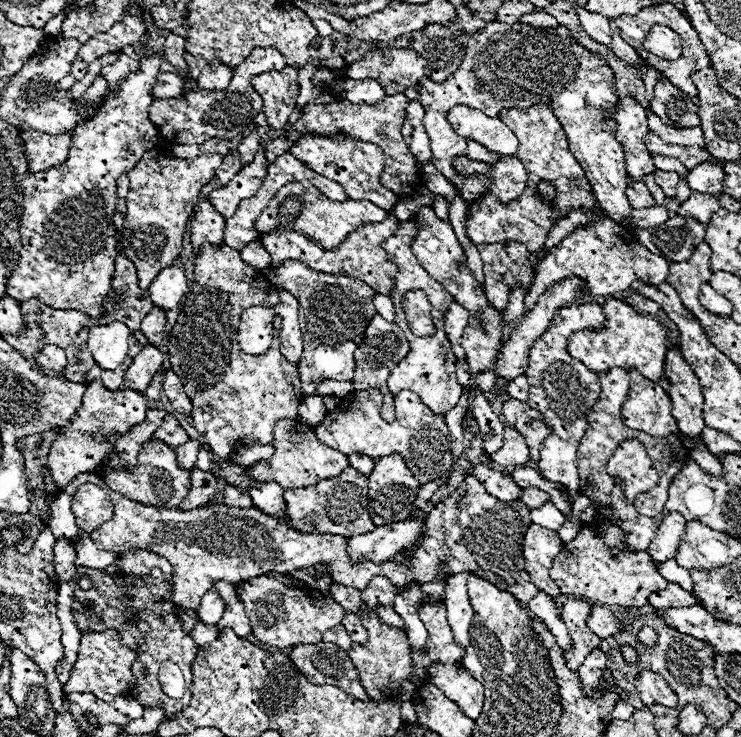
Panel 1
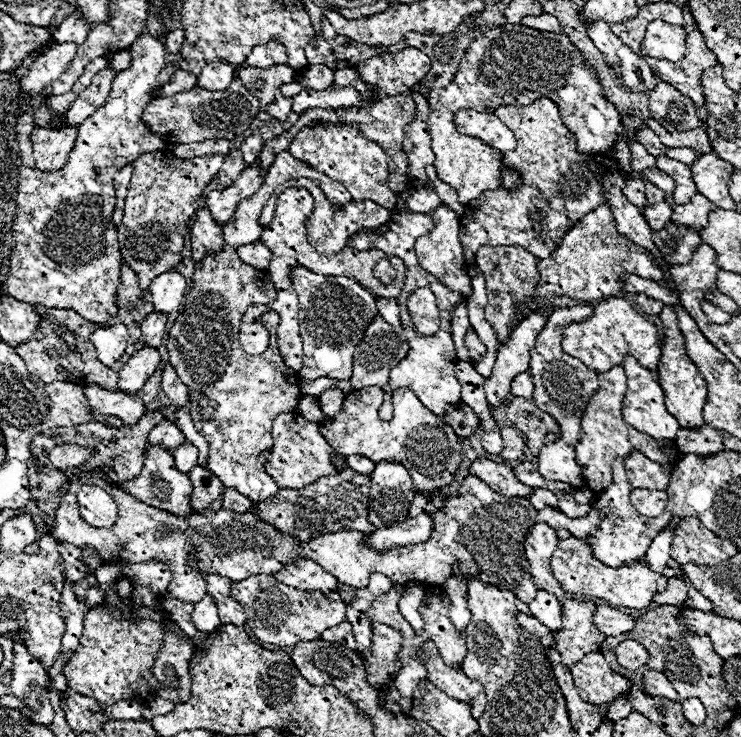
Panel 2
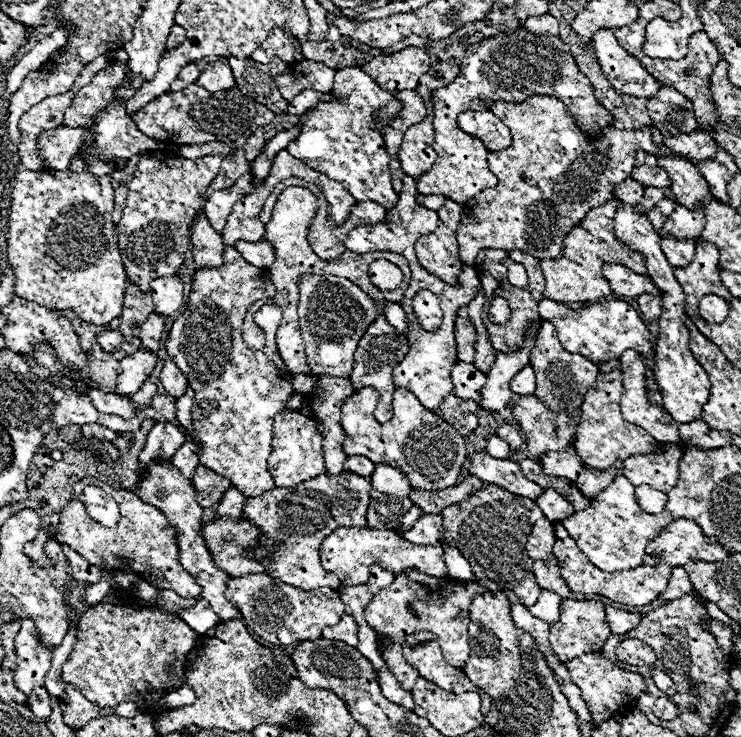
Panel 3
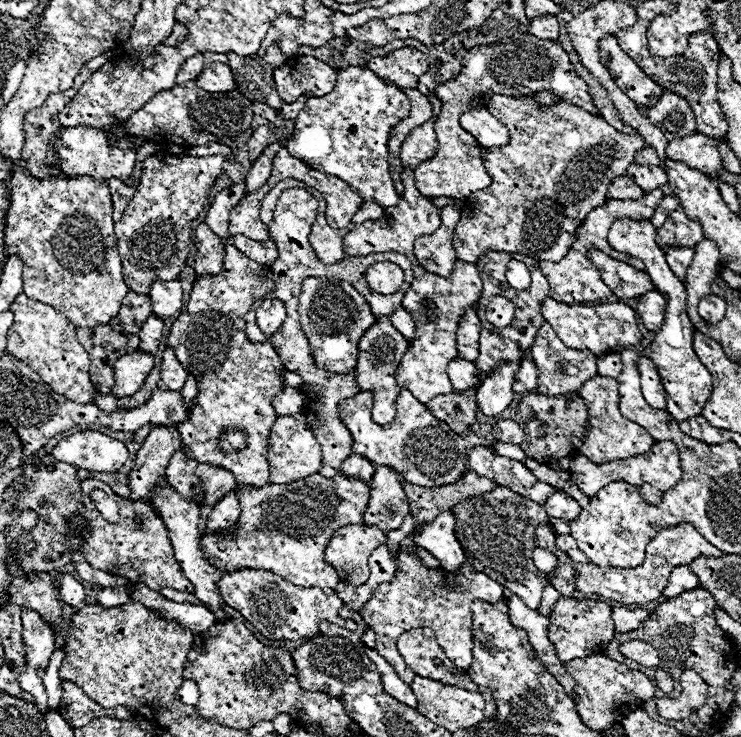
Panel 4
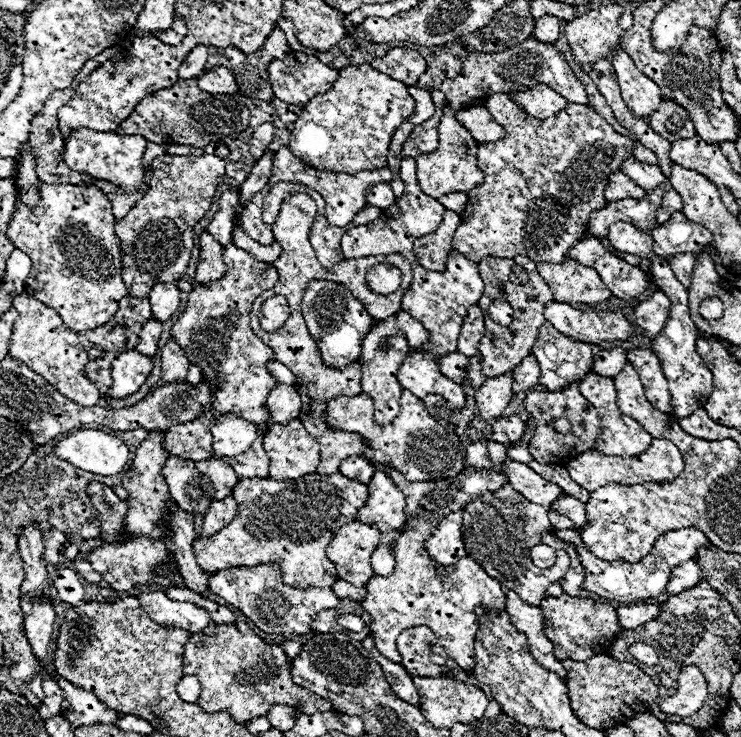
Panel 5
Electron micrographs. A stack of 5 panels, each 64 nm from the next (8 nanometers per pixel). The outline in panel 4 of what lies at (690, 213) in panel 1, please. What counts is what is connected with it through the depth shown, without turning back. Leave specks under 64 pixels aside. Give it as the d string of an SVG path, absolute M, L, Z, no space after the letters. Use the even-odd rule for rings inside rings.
M682 206L676 208L670 218L664 222L664 226L656 228L656 236L658 236L658 246L662 250L666 248L674 248L674 246L680 246L680 248L694 248L698 242L702 242L704 237L703 228L690 220Z

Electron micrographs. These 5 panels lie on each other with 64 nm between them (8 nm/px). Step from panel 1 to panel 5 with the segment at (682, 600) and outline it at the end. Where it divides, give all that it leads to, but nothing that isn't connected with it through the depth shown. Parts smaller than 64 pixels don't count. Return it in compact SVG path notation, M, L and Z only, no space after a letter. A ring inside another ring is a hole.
M698 556L686 560L686 564L678 564L678 568L672 570L670 574L670 582L668 582L668 588L666 592L670 594L680 594L684 592L686 588L692 588L698 580L700 580L702 572L698 568Z

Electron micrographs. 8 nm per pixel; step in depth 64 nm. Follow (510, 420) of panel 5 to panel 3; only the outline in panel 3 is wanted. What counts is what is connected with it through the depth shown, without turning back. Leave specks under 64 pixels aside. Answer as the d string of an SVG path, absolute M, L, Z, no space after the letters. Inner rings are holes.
M500 424L498 428L496 428L496 436L498 438L502 438L502 440L506 440L508 444L510 444L510 448L512 450L518 450L522 444L524 444L524 438L522 438L522 432L516 428L516 426L512 426L512 424Z

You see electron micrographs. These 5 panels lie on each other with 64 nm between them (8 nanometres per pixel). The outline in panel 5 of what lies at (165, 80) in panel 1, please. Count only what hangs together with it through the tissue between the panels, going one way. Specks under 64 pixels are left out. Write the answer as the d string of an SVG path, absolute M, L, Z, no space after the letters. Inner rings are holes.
M198 44L198 48L194 48L194 52L190 52L190 56L186 56L186 60L180 64L178 78L184 80L196 78L206 68L206 60L208 60L208 46Z

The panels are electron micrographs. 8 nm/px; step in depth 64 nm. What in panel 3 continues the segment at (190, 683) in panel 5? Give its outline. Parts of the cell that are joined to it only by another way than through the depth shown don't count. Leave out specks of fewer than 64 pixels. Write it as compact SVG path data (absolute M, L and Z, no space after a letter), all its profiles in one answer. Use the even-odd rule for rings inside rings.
M184 684L182 688L178 688L176 692L170 692L168 696L164 696L164 706L168 706L168 708L174 708L174 706L190 706L190 704L194 704L194 692L192 692L192 688L188 686L188 684Z

